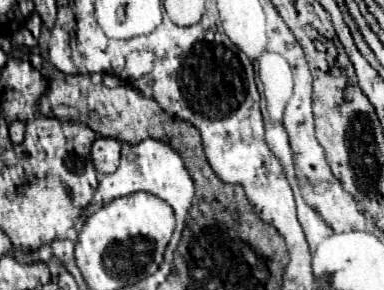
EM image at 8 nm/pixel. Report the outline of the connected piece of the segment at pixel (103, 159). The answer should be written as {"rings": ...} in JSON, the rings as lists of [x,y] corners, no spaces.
{"rings":[[[97,138],[91,148],[91,160],[97,172],[101,174],[111,174],[119,166],[119,152],[121,152],[121,142],[115,138]]]}

